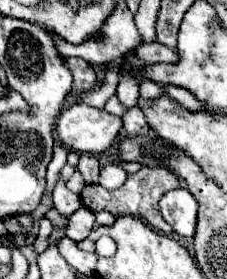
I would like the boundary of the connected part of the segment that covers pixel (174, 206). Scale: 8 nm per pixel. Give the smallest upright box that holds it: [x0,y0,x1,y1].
[160,188,196,238]

